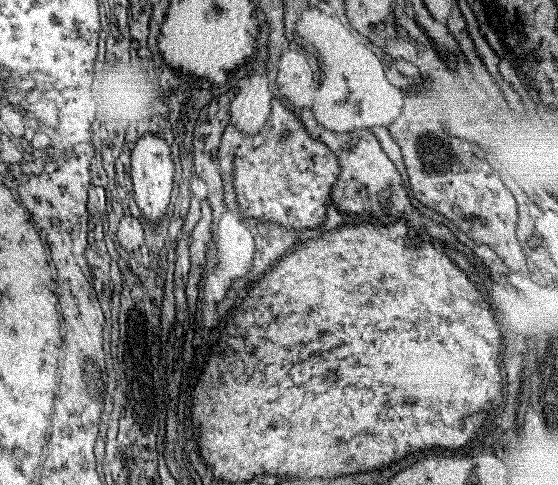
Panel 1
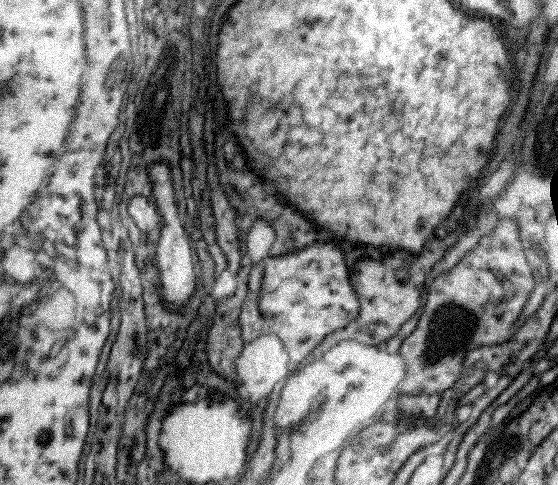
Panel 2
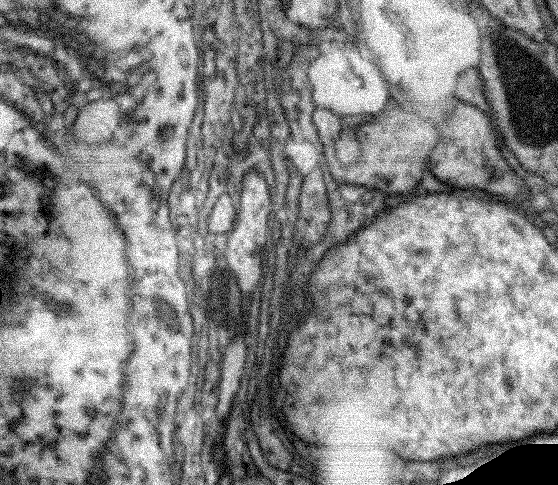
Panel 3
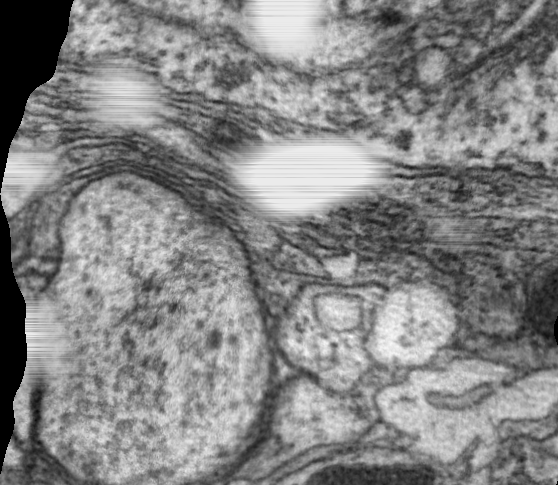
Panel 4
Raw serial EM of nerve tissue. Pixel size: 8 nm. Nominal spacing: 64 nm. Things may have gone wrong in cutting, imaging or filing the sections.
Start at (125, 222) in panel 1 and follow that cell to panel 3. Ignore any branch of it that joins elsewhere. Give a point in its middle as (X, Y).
(221, 220)

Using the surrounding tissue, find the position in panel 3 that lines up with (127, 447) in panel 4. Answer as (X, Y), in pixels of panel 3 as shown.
(533, 313)

